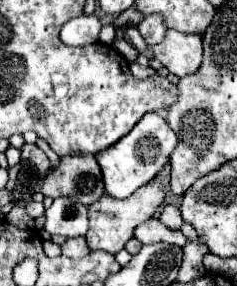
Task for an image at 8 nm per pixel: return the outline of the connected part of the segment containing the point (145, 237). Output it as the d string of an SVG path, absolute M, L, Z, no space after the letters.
M149 219L143 225L139 225L135 229L135 237L141 243L157 243L157 241L165 241L165 243L173 243L183 247L187 243L187 237L180 230L167 229L165 225L161 225L157 219Z

